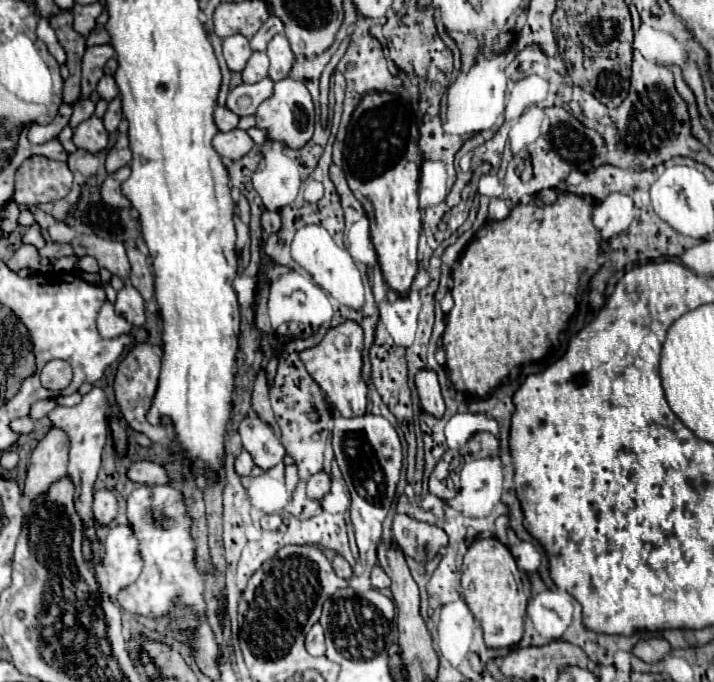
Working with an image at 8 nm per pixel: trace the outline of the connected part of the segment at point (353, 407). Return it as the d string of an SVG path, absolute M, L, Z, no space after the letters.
M346 320L344 324L330 328L318 346L304 350L300 354L308 374L320 384L320 388L326 392L330 404L344 418L364 416L368 410L368 388L366 388L366 382L362 380L362 350L364 350L362 328L356 322Z

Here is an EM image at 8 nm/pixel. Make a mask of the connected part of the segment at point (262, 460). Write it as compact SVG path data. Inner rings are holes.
M258 416L244 418L240 422L238 434L242 436L242 446L250 452L254 464L262 470L274 468L286 456L286 450L274 436L272 428Z

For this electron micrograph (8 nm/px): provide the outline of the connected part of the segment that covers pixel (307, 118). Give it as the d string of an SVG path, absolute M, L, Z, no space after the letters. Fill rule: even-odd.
M284 78L274 84L272 98L264 100L256 110L256 128L266 130L268 140L282 142L284 146L292 150L300 150L306 146L306 142L312 138L314 132L314 104L310 98L308 88L292 78Z

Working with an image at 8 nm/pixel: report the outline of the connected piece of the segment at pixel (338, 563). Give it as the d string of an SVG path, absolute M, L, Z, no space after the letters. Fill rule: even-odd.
M340 554L334 556L334 560L332 560L332 568L334 568L334 572L336 572L338 576L350 580L350 576L352 576L352 568L350 568L350 564L348 564Z

